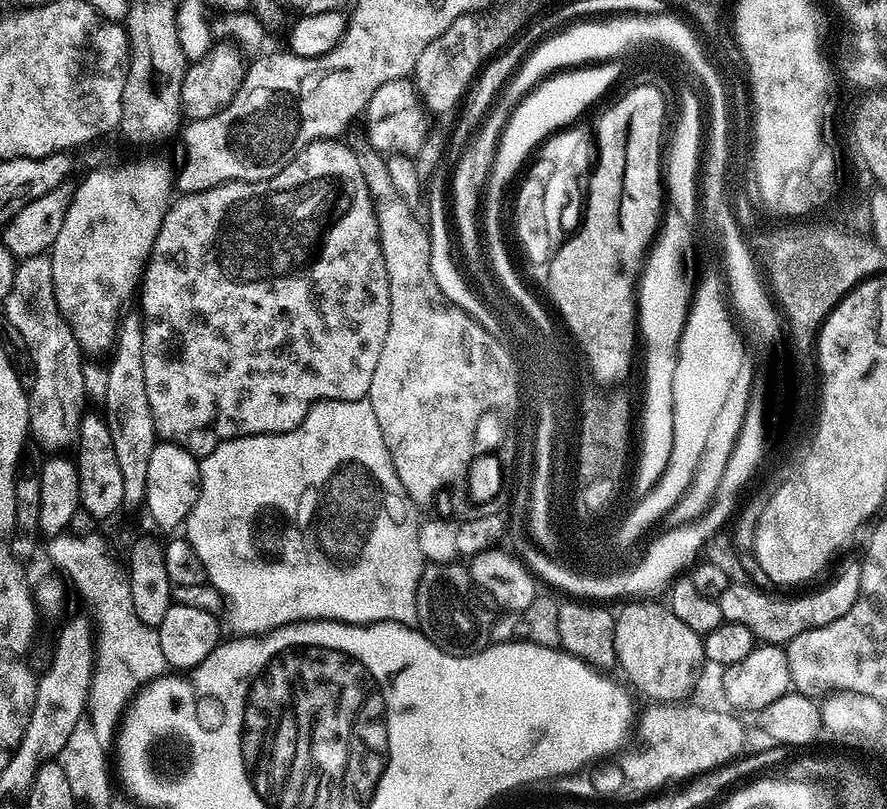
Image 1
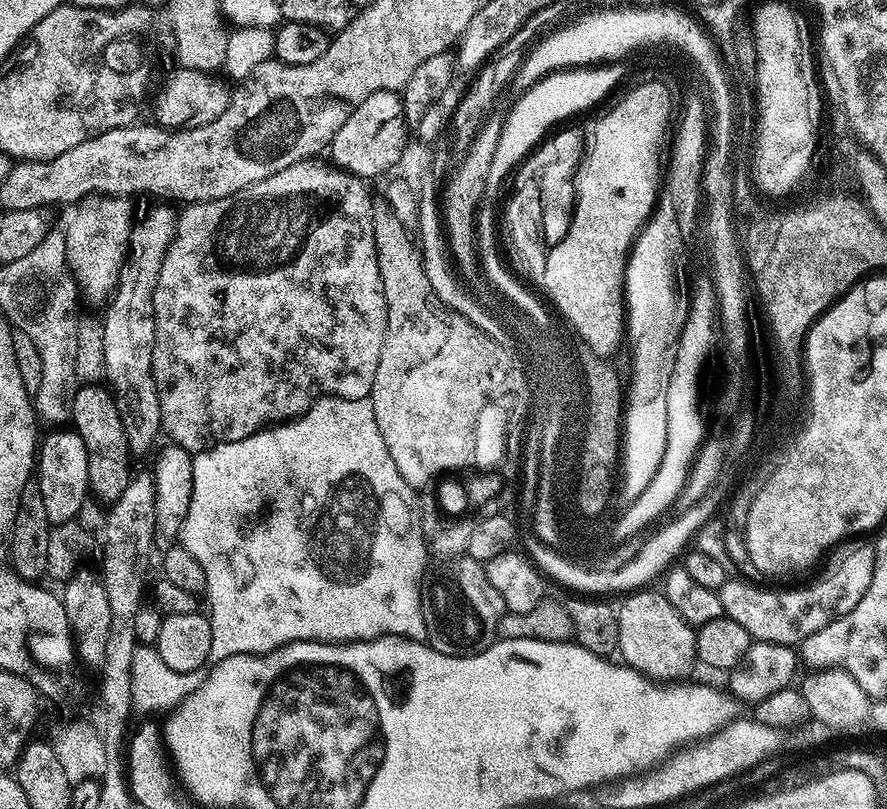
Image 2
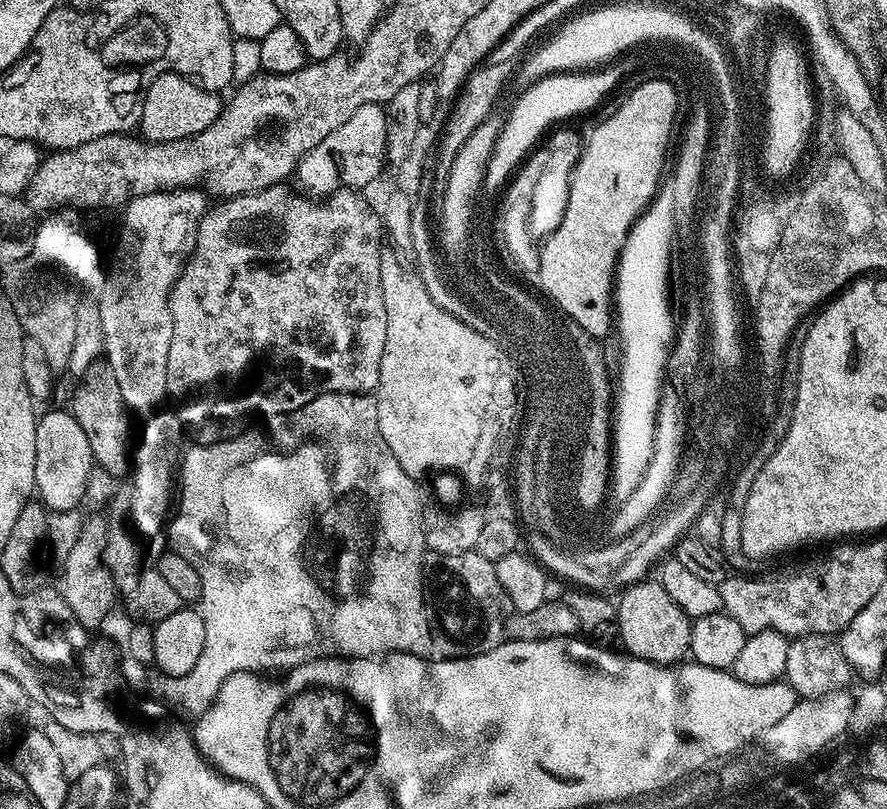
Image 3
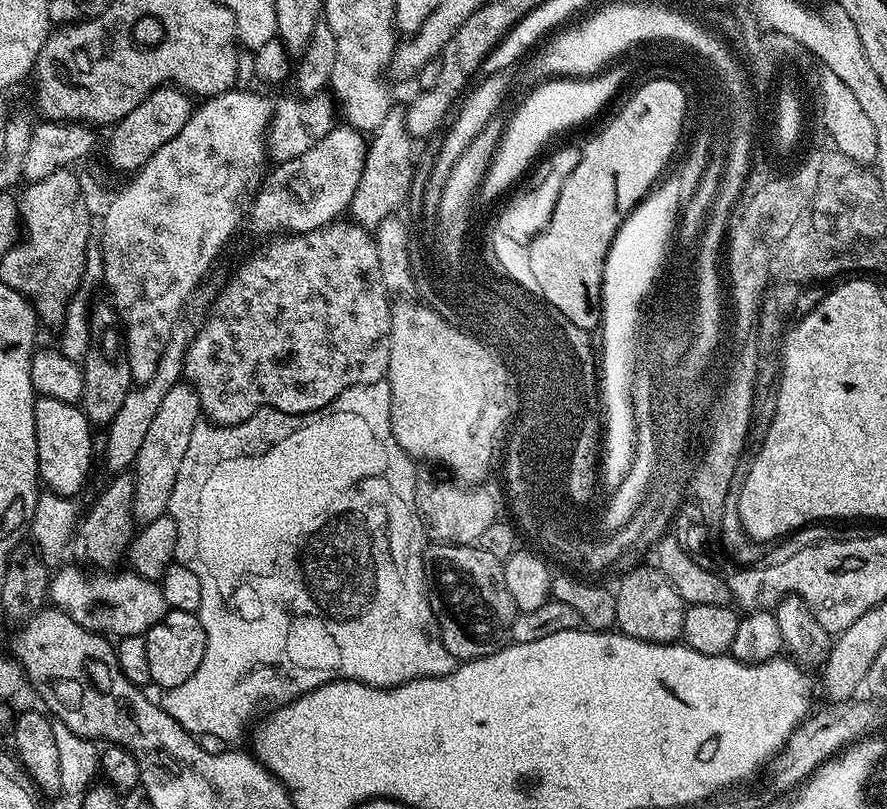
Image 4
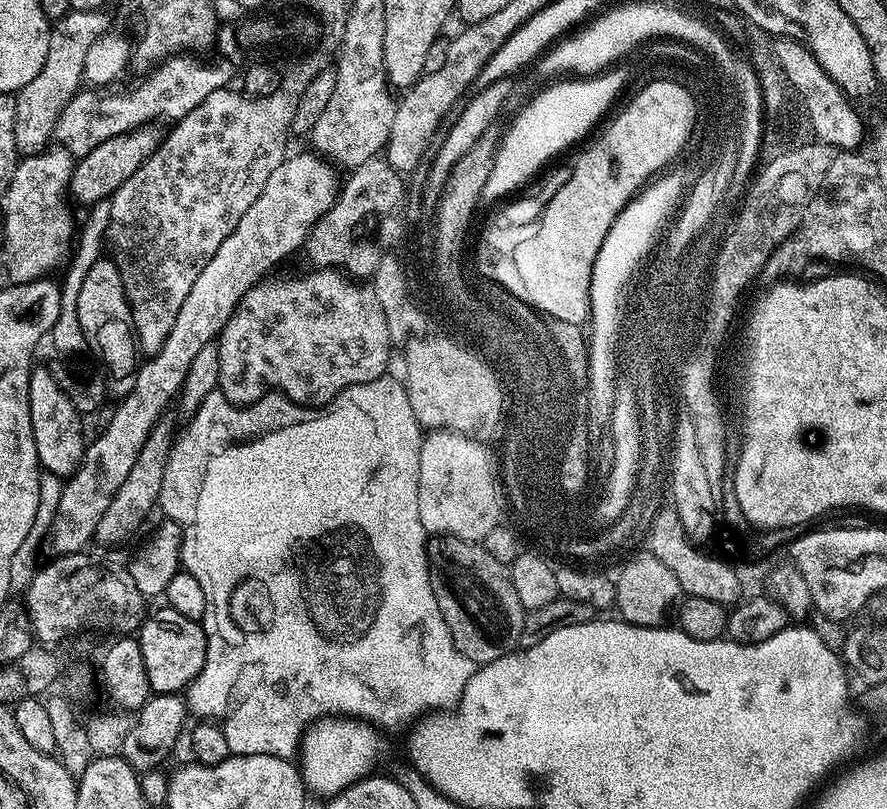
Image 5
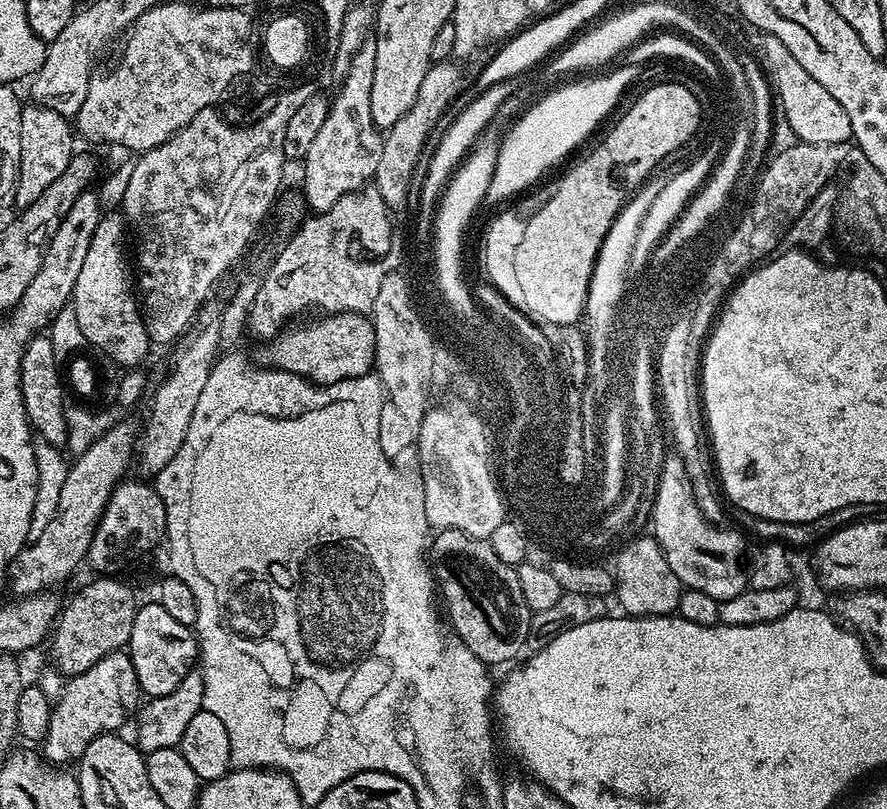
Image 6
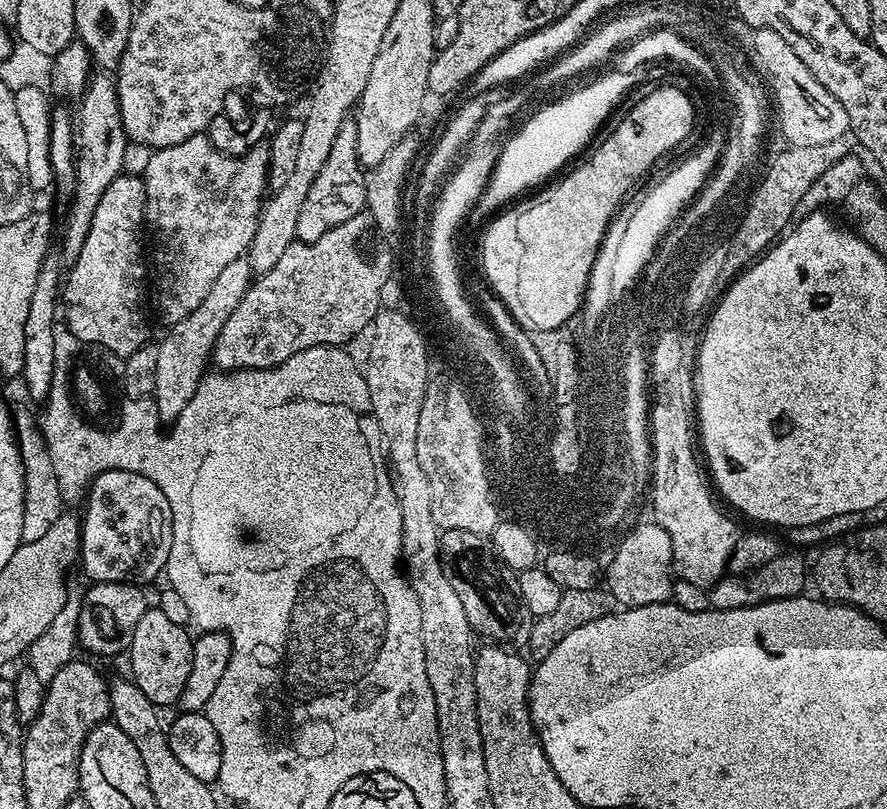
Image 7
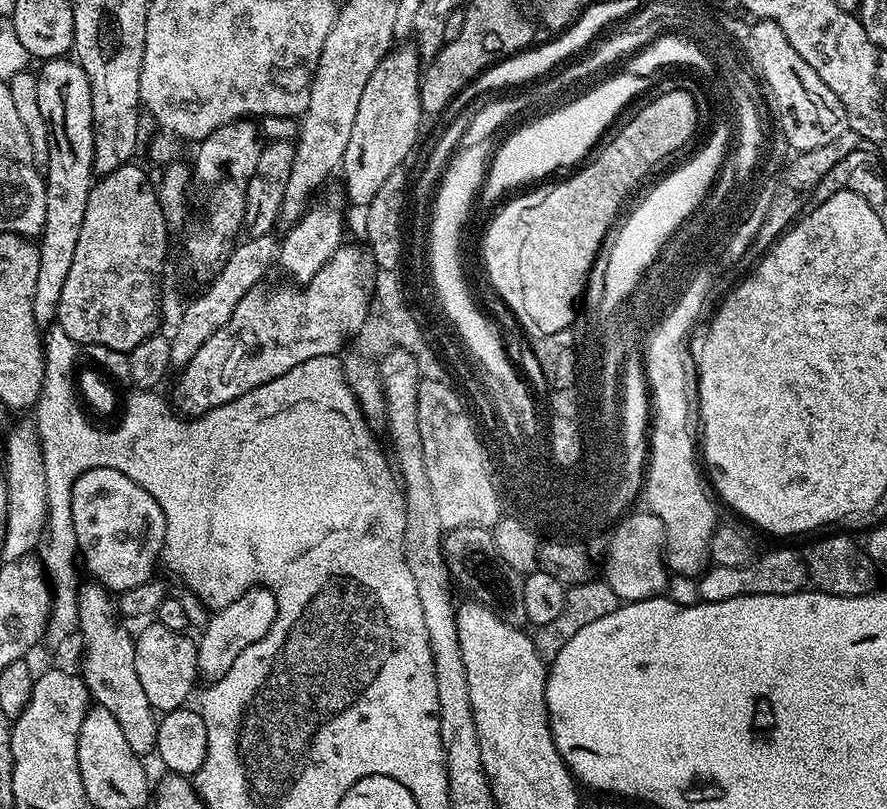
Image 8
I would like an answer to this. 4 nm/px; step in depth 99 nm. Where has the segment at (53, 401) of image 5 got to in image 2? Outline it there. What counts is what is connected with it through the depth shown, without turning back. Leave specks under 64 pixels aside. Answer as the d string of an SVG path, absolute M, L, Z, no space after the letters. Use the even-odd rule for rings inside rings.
M60 428L41 441L37 455L37 484L42 492L49 525L68 524L77 516L88 499L89 460L81 436L70 428Z

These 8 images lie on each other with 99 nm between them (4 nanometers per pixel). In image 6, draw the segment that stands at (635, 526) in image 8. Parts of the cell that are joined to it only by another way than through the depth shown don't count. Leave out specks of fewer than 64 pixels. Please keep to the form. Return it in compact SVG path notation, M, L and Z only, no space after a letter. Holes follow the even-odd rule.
M641 534L635 540L627 541L624 549L616 556L614 567L614 596L620 599L620 604L629 616L671 616L679 609L682 585L680 579L670 570L670 562L666 562L666 554L658 546L651 535Z

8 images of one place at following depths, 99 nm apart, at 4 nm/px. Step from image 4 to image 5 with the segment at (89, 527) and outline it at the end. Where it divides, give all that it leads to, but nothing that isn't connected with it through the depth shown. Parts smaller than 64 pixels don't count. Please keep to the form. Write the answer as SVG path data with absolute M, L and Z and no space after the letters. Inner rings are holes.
M161 418L150 430L145 444L142 445L142 450L138 450L138 459L134 461L130 474L126 474L126 482L122 482L118 494L114 494L114 502L110 502L110 506L106 506L106 512L98 521L94 537L97 545L99 543L120 544L123 540L130 539L135 534L136 527L143 522L144 515L151 508L157 507L162 490L162 474L168 461L168 455L172 452L173 438L172 424L167 418Z

